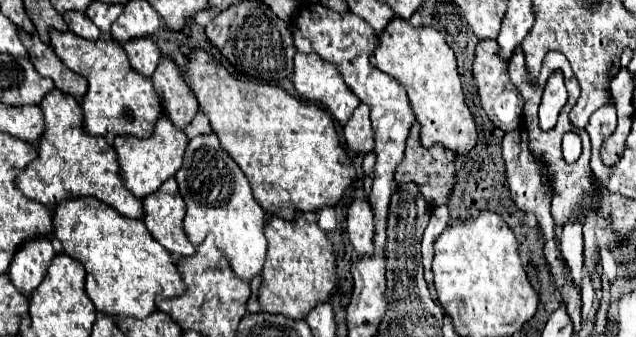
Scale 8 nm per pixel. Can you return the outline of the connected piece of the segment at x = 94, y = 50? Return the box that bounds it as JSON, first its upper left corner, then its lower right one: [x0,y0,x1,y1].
[50,29,162,137]

